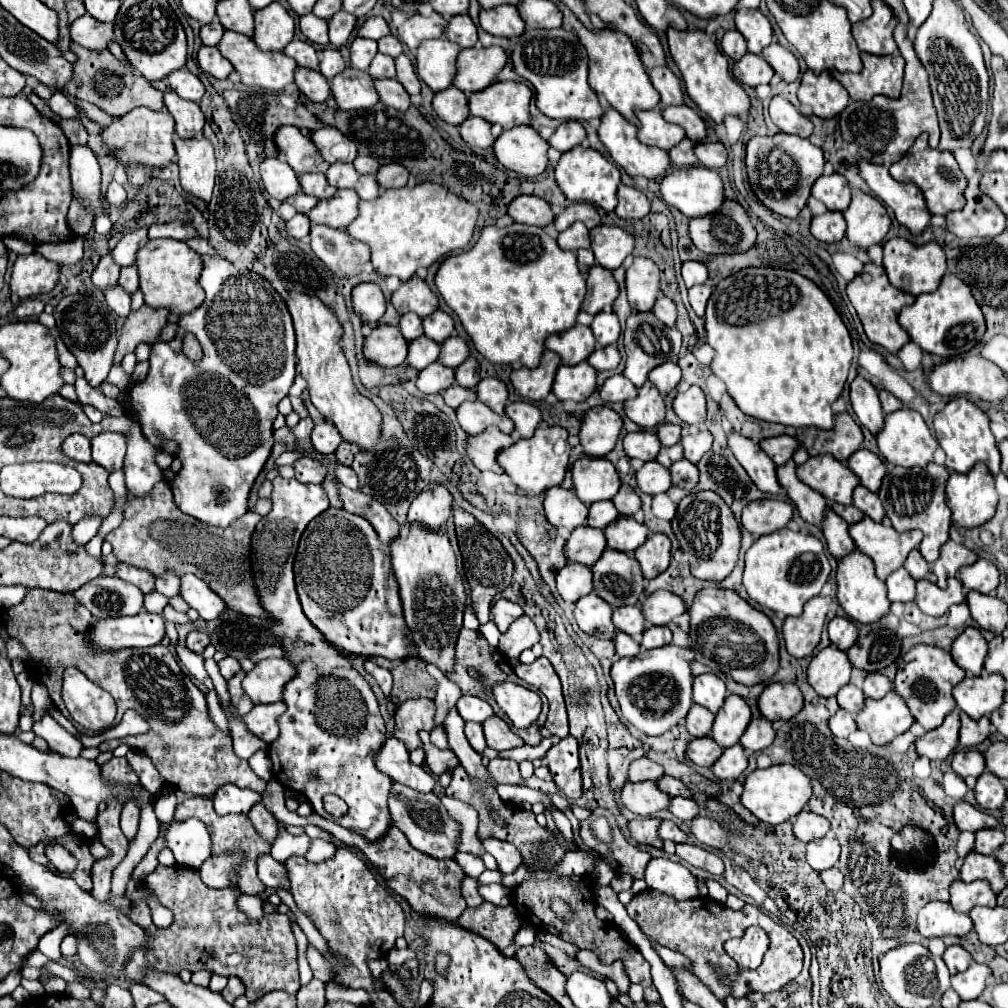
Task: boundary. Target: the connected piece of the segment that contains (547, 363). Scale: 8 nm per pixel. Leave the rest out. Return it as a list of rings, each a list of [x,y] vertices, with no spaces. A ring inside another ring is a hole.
[[[545,351],[541,357],[539,367],[535,369],[515,369],[511,373],[511,383],[513,389],[529,401],[541,401],[547,397],[547,393],[551,391],[553,379],[555,379],[555,371],[561,365],[561,359],[557,353],[553,351]]]

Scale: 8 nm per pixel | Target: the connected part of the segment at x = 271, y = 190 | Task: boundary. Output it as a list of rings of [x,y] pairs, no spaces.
[[[265,159],[259,167],[259,173],[267,193],[279,201],[285,201],[301,191],[295,171],[283,159]]]

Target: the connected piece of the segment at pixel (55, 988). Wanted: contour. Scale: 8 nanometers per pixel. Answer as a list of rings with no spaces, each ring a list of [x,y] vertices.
[[[54,976],[50,978],[48,981],[43,983],[44,989],[48,994],[58,994],[63,993],[66,988],[66,981],[62,978]]]

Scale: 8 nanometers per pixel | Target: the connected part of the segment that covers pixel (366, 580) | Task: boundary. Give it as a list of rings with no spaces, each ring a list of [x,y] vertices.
[[[329,507],[313,519],[301,535],[295,557],[295,583],[307,619],[339,649],[345,653],[405,659],[405,621],[401,619],[401,601],[397,599],[397,583],[391,575],[389,547],[377,539],[373,527],[359,515],[345,509]]]

